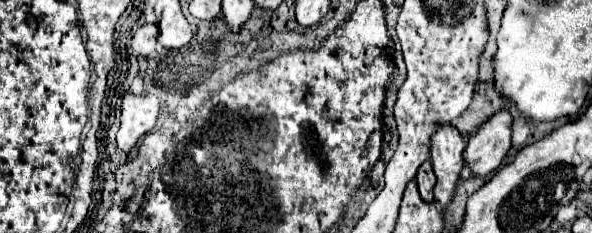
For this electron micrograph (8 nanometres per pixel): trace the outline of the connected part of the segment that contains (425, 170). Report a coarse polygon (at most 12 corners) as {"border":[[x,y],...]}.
{"border":[[430,160],[418,168],[416,182],[422,200],[434,202],[436,176]]}

